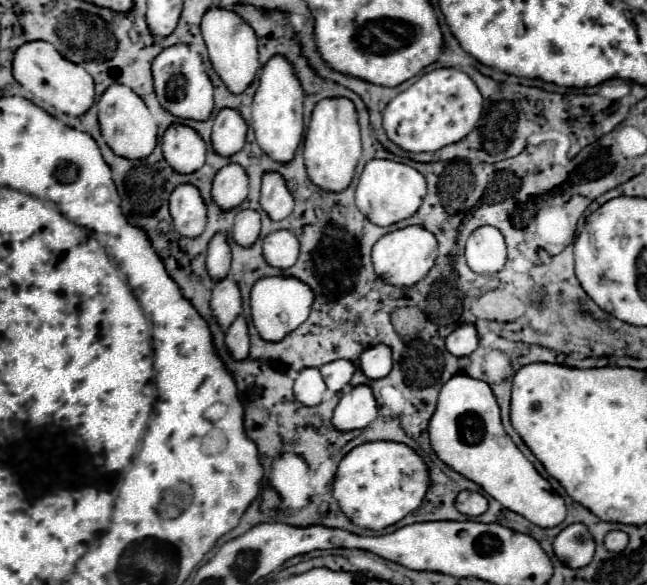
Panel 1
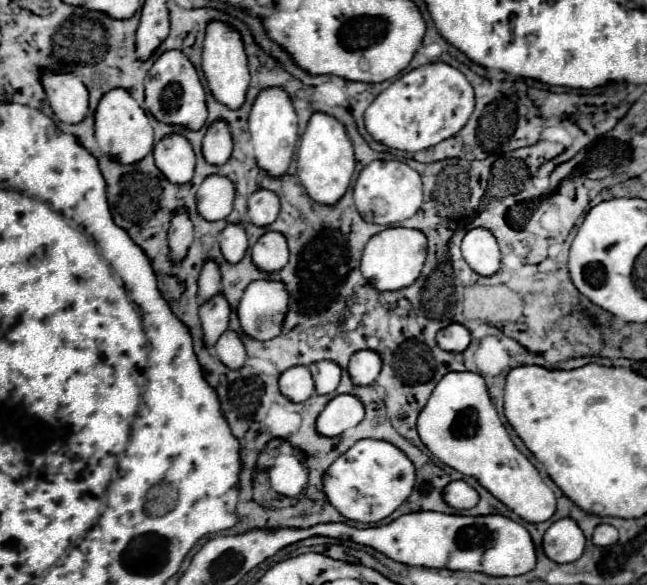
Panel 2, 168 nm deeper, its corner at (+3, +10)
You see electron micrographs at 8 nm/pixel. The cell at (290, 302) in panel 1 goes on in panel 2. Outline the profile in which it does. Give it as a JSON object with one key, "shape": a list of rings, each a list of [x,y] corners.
{"shape":[[[253,281],[237,307],[237,317],[245,335],[269,341],[281,333],[287,313],[289,293],[277,281]]]}

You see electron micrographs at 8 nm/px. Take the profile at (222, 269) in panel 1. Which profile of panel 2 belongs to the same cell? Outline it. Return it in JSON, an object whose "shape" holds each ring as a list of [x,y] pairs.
{"shape":[[[207,261],[203,271],[201,271],[201,277],[199,277],[197,297],[201,303],[205,303],[211,297],[215,297],[217,293],[221,293],[221,273],[213,261]]]}

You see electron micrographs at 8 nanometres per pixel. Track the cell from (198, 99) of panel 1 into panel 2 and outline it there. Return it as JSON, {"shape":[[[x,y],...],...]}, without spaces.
{"shape":[[[167,51],[153,63],[145,81],[145,105],[149,113],[161,123],[181,125],[191,131],[197,131],[205,125],[207,121],[205,89],[197,77],[195,67],[181,51]]]}

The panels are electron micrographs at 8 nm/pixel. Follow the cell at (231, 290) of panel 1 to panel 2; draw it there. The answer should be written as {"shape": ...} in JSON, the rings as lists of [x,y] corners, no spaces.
{"shape":[[[221,293],[211,297],[207,303],[203,303],[199,307],[199,317],[201,317],[201,325],[203,325],[205,345],[207,345],[207,349],[211,349],[215,345],[215,341],[227,331],[227,325],[229,325],[227,299]]]}

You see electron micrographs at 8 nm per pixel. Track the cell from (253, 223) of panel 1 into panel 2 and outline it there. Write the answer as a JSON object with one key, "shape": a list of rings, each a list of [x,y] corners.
{"shape":[[[227,225],[221,233],[221,241],[219,241],[221,253],[225,257],[227,263],[239,263],[245,253],[247,253],[247,233],[239,227],[239,225]]]}

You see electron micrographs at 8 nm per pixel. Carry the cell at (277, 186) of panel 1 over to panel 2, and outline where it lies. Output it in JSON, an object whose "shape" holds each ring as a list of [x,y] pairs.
{"shape":[[[259,189],[247,199],[247,217],[257,227],[271,225],[279,215],[279,197],[273,191]]]}

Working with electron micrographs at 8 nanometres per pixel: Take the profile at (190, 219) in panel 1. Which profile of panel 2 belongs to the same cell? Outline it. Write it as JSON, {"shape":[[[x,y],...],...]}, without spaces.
{"shape":[[[177,211],[169,227],[169,253],[173,263],[181,263],[187,257],[187,251],[193,243],[193,223],[185,211]]]}

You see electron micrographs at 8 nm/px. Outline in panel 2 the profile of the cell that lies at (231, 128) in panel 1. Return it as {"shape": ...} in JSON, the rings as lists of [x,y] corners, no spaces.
{"shape":[[[215,121],[203,139],[203,157],[209,165],[223,165],[231,157],[233,139],[225,121]]]}

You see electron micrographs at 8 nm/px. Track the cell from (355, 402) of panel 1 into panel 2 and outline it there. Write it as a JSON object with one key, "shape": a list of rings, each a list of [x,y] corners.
{"shape":[[[337,395],[317,417],[317,433],[323,437],[337,437],[347,429],[359,425],[363,417],[365,409],[357,397]]]}

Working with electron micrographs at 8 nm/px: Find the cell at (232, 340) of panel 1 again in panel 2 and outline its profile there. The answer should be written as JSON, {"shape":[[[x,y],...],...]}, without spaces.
{"shape":[[[225,331],[219,337],[213,351],[215,351],[217,359],[229,369],[241,369],[245,365],[247,353],[245,353],[245,347],[243,347],[243,343],[235,331]]]}

